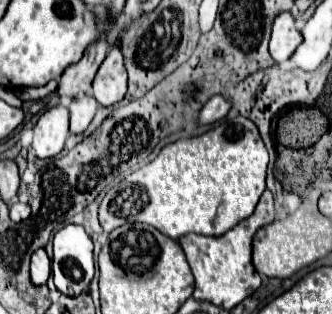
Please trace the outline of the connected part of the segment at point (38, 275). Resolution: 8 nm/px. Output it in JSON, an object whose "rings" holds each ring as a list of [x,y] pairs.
{"rings":[[[39,248],[31,256],[31,284],[33,286],[43,286],[47,282],[47,278],[49,278],[49,272],[51,272],[49,256],[45,254],[43,248]]]}

